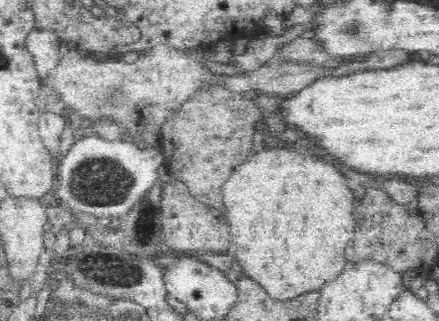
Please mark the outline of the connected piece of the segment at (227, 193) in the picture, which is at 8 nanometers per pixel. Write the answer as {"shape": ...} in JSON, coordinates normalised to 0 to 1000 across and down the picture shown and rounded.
{"shape":[[[606,433],[592,477],[560,495],[519,545],[503,607],[528,707],[528,769],[551,850],[585,875],[624,935],[665,935],[688,919],[688,907],[724,907],[756,863],[765,863],[784,826],[784,776],[806,732],[809,685],[802,670],[806,607],[788,576],[784,545],[756,508],[724,495],[715,477],[683,477],[670,452],[647,452],[649,439]]]}

